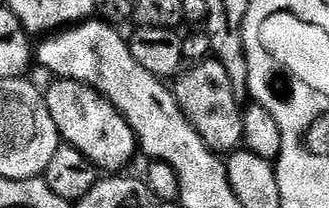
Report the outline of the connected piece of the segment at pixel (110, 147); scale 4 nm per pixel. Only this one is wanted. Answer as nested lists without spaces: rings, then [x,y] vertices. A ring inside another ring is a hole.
[[[60,78],[52,82],[50,88],[44,89],[45,101],[62,141],[75,146],[102,173],[117,174],[128,169],[125,167],[132,162],[133,155],[138,155],[139,145],[125,115],[89,84]]]

